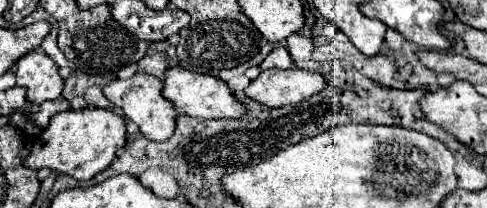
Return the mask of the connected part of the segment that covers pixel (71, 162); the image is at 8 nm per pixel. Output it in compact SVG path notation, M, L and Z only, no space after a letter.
M68 109L52 115L44 133L36 139L24 165L32 169L54 169L78 181L88 181L110 167L116 151L126 143L126 121L110 109Z

